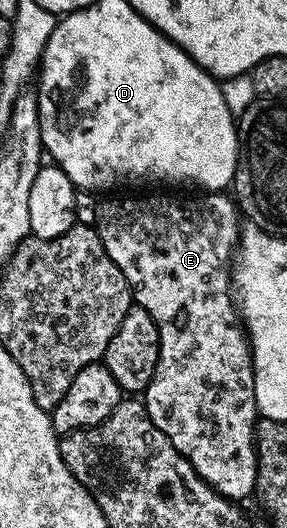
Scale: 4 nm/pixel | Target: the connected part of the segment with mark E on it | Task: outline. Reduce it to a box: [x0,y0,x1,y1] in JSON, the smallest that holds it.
[93,190,260,502]

